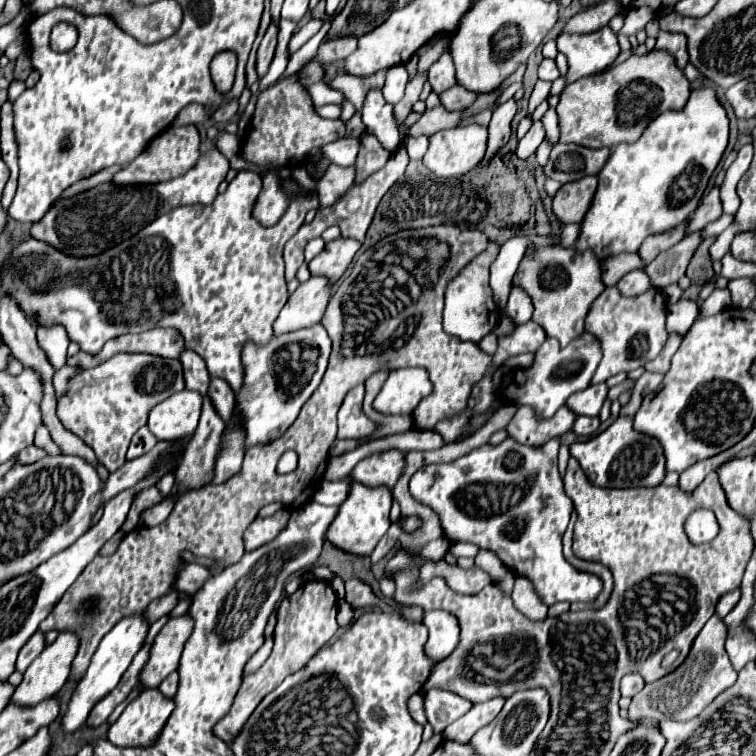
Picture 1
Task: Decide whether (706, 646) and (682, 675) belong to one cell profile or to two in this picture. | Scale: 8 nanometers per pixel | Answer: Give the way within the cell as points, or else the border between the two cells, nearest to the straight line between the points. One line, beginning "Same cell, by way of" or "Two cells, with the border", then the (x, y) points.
Same cell, by way of (701, 663)

